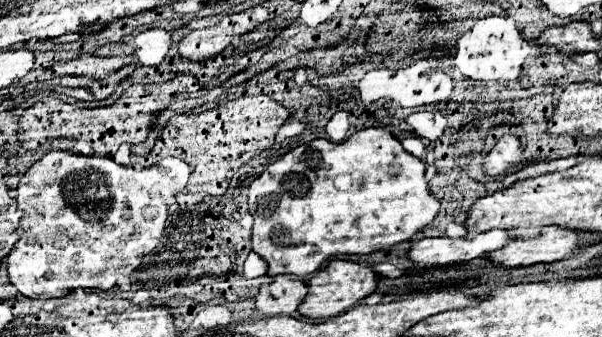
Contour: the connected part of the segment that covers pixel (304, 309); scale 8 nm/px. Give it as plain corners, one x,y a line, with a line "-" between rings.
334,259
326,267
316,271
306,281
306,285
308,285
308,293
306,293
304,301
298,305
300,317
306,317
306,319
328,319
328,317
336,317
336,315
348,311
360,299
364,299
366,295
374,293
374,289
376,289
376,273
368,265
360,265
356,261

